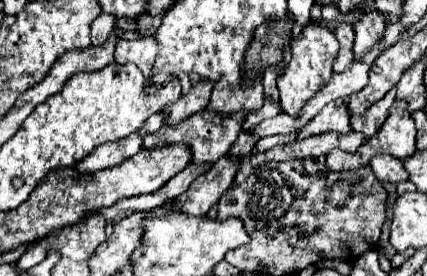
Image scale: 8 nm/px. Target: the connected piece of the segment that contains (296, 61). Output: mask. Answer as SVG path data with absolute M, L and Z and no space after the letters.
M309 23L303 29L303 35L297 35L295 39L291 39L291 61L285 65L283 73L277 79L277 89L279 89L279 95L281 95L281 107L287 115L295 117L301 111L301 107L333 75L331 65L337 57L337 51L339 51L339 43L335 39L335 35L319 23Z

